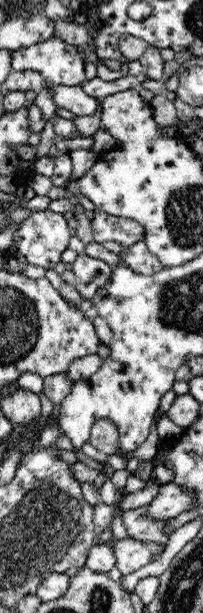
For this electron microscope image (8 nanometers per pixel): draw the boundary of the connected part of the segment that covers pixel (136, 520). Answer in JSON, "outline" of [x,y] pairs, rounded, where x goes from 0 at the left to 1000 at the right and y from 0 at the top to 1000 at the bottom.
{"outline":[[[729,824],[591,837],[635,878],[813,892],[842,869],[813,866],[813,858],[837,847],[754,847],[729,838]]]}

